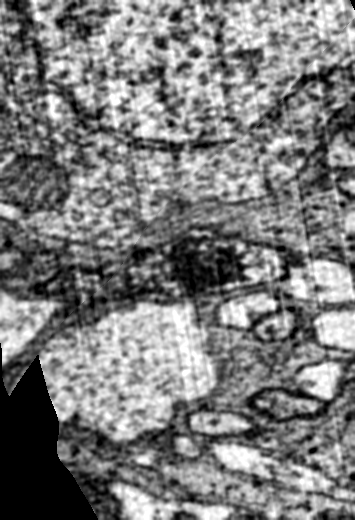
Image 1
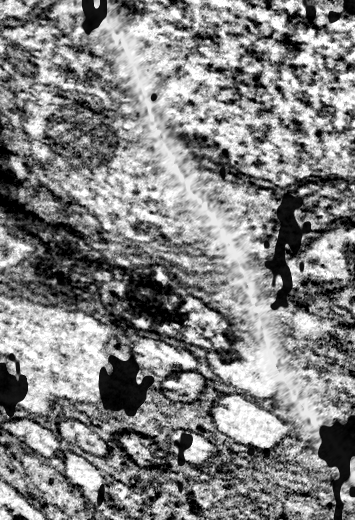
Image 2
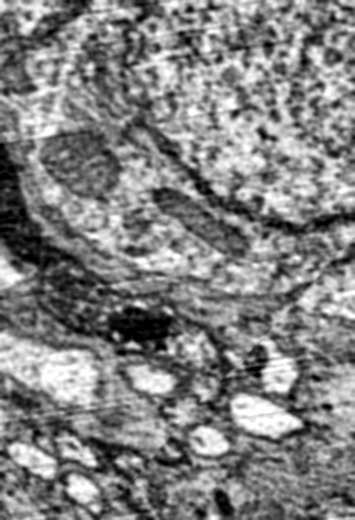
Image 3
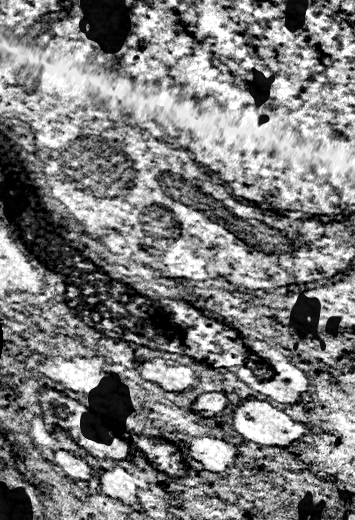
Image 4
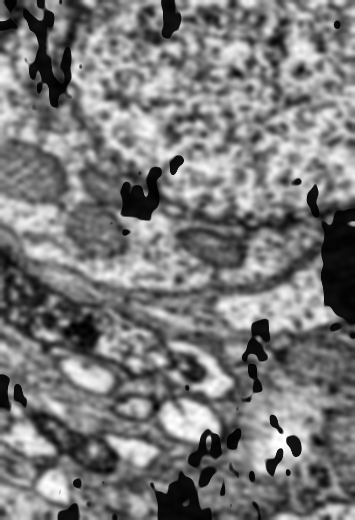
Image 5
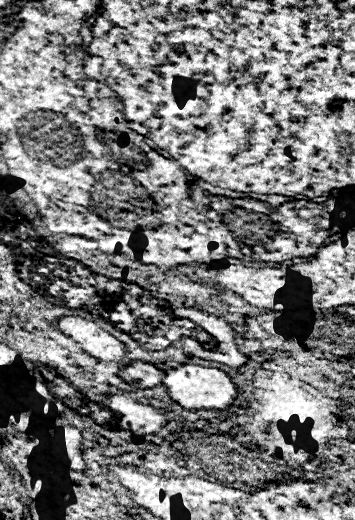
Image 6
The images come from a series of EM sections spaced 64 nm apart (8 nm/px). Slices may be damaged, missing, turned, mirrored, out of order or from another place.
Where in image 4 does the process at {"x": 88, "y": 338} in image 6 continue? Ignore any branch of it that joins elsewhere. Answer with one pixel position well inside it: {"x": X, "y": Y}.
{"x": 171, "y": 377}

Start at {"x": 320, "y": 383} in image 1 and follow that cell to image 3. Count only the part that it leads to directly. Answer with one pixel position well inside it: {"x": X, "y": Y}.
{"x": 205, "y": 441}

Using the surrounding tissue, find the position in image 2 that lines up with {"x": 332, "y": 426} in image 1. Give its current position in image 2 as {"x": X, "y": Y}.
{"x": 190, "y": 503}

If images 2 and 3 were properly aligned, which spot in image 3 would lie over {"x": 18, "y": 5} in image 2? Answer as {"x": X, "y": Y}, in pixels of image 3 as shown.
{"x": 20, "y": 31}

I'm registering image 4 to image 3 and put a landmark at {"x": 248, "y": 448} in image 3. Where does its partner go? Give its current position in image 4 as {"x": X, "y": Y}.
{"x": 265, "y": 462}

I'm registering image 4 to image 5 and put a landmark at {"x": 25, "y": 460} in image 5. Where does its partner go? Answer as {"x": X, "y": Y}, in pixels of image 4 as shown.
{"x": 88, "y": 454}

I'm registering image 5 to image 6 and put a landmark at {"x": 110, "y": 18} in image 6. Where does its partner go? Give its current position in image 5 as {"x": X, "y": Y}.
{"x": 78, "y": 49}

